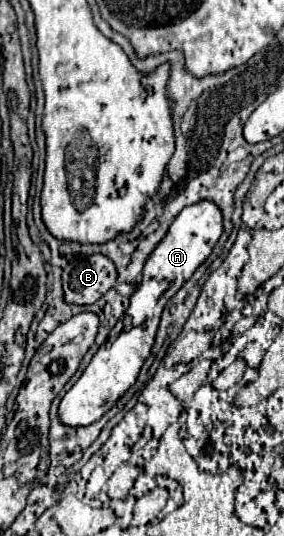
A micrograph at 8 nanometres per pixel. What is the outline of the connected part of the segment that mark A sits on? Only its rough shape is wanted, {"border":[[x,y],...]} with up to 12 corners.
{"border":[[209,200],[179,212],[59,420],[97,422],[135,384],[163,306],[221,232]]}

